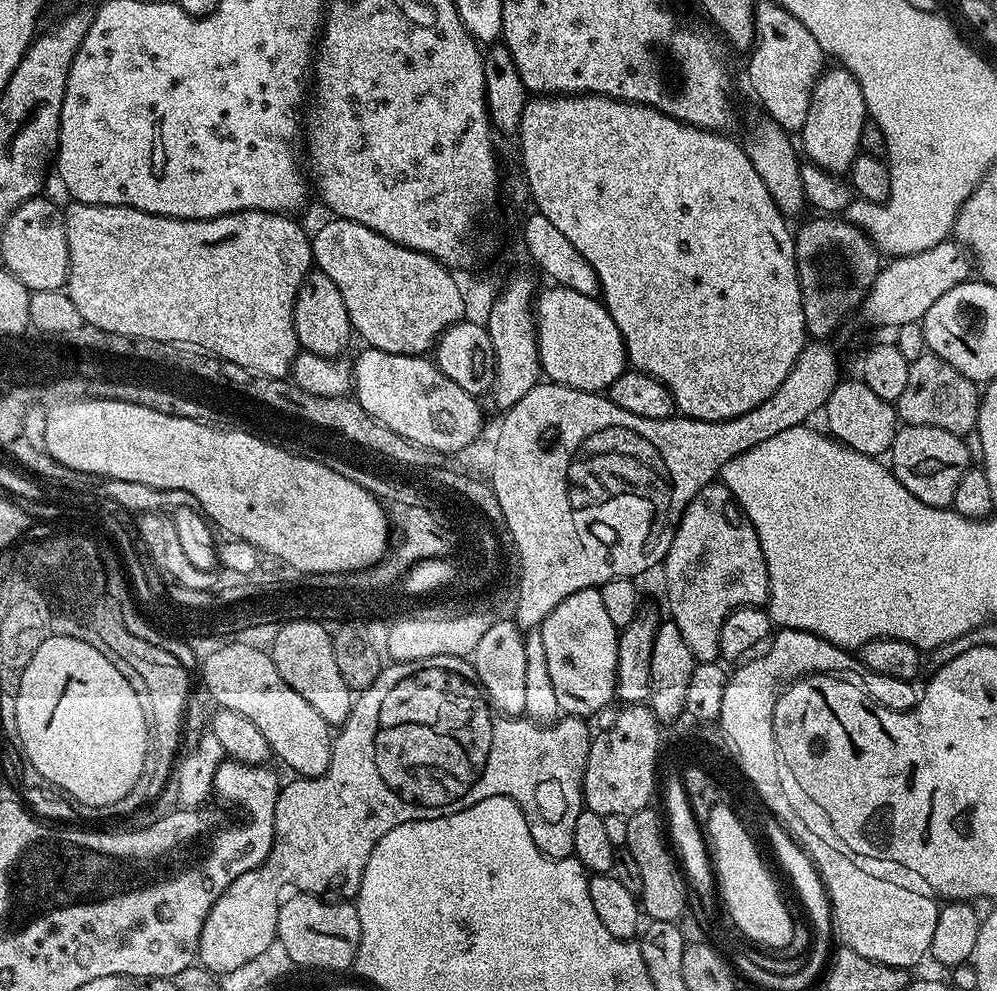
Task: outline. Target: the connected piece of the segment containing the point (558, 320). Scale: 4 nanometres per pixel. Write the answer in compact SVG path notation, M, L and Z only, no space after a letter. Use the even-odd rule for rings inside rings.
M548 286L534 300L536 341L540 347L540 366L551 383L565 384L583 392L603 393L626 371L628 351L614 326L614 318L597 297L578 294L578 290Z

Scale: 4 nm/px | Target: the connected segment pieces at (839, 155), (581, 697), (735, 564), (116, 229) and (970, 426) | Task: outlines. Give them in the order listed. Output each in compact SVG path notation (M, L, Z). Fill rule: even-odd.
M829 67L820 73L820 78L812 91L806 122L798 133L803 155L811 163L819 164L828 172L847 173L857 156L861 155L862 126L867 119L869 115L866 102L862 98L862 86L858 86L858 82L845 68ZM802 143L804 143L804 148Z
M595 588L578 590L574 594L570 594L561 604L554 606L554 610L545 618L539 629L546 648L547 669L550 670L555 697L561 713L592 718L595 712L600 712L608 703L613 703L616 694L618 630L614 626L614 622L610 622L610 614L606 614L606 606L602 606L602 594Z
M713 482L705 486L688 504L682 514L680 525L676 527L674 542L664 555L664 588L668 591L668 612L671 623L678 626L686 646L698 662L712 662L720 656L720 631L722 622L734 608L758 608L768 602L768 571L766 558L754 526L747 514L740 509L732 492L723 482Z
M75 202L69 205L69 208L63 209L66 246L70 254L66 291L70 302L78 306L78 314L82 314L84 323L100 330L112 331L114 334L132 336L135 340L160 340L162 343L177 346L191 346L211 354L225 364L233 363L234 366L242 367L256 378L283 380L291 373L292 363L301 351L294 330L294 302L298 298L302 282L314 268L312 241L309 233L306 234L300 229L296 218L283 212L263 212L251 208L245 212L232 212L229 216L215 216L212 220L176 220L173 216L155 216L126 206Z
M927 350L922 358L911 361L908 369L910 378L906 378L906 390L902 390L900 397L894 401L897 417L904 424L934 426L955 436L967 437L967 432L971 433L975 429L980 413L981 393L977 385L958 374L950 362L942 362L942 358Z

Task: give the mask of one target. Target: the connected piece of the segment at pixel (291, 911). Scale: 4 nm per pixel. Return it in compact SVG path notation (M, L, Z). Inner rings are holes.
M292 894L278 910L276 939L290 954L293 965L325 968L328 972L351 969L360 945L360 919L355 903L333 902L316 894Z

